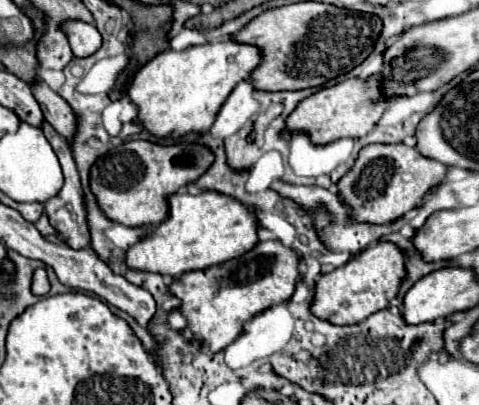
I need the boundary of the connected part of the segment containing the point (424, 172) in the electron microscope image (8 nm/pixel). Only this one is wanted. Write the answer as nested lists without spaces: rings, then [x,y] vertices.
[[[403,143],[395,145],[367,145],[359,151],[353,167],[337,181],[339,197],[353,211],[355,223],[391,223],[411,209],[425,197],[425,193],[445,177],[447,167],[433,159],[425,159],[415,147]]]

